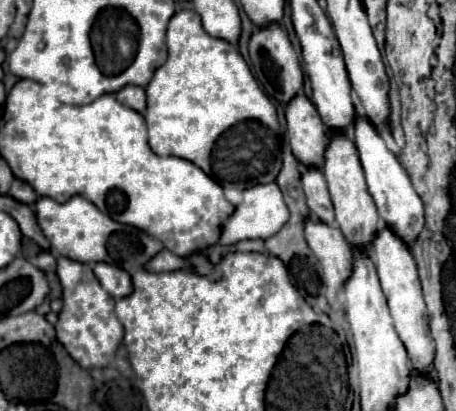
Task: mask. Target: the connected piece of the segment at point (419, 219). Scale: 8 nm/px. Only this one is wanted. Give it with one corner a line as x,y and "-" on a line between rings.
361,115
355,117
353,123
353,141
367,177
367,187
369,193
377,205
379,217
407,243
415,241
415,235
423,229
423,203
419,199
419,195
415,193
407,171
401,167
401,163
397,161
395,153
385,145
385,141
381,139
381,135
377,133
377,129
373,127
373,123

